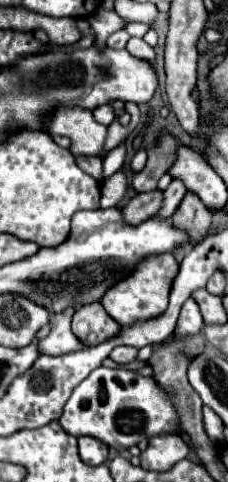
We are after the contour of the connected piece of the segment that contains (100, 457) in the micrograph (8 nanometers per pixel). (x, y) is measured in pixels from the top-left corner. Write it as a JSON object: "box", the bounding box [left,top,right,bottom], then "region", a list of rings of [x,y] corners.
{"box":[79,438,109,466],"region":[[[79,438],[79,456],[85,464],[89,466],[97,466],[97,464],[103,464],[107,460],[107,454],[109,454],[109,448],[101,442],[101,440],[95,440],[95,438]]]}

